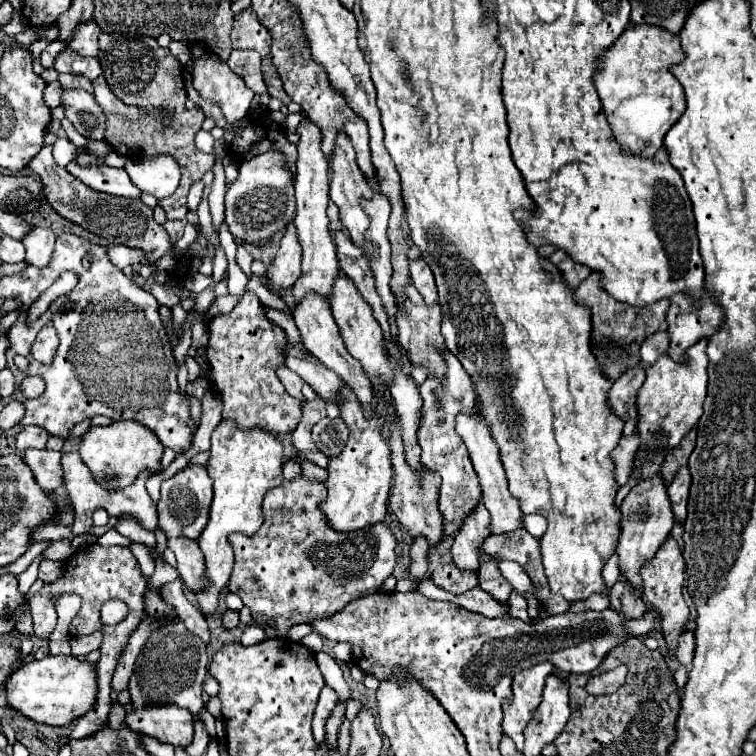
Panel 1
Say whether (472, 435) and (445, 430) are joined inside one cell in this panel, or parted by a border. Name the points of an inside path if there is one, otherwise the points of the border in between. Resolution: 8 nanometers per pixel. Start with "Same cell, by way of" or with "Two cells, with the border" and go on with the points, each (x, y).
Two cells, with the border (477, 414), (457, 415), (456, 430), (467, 446), (476, 476), (479, 478), (480, 488), (482, 489), (482, 502)

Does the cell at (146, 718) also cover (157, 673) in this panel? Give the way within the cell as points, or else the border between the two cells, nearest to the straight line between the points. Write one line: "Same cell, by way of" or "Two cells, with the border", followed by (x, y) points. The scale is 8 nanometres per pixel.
Two cells, with the border (132, 708), (140, 709), (144, 707), (153, 707), (154, 704), (175, 704), (178, 705), (180, 708), (188, 709), (188, 712), (191, 712), (192, 714)

